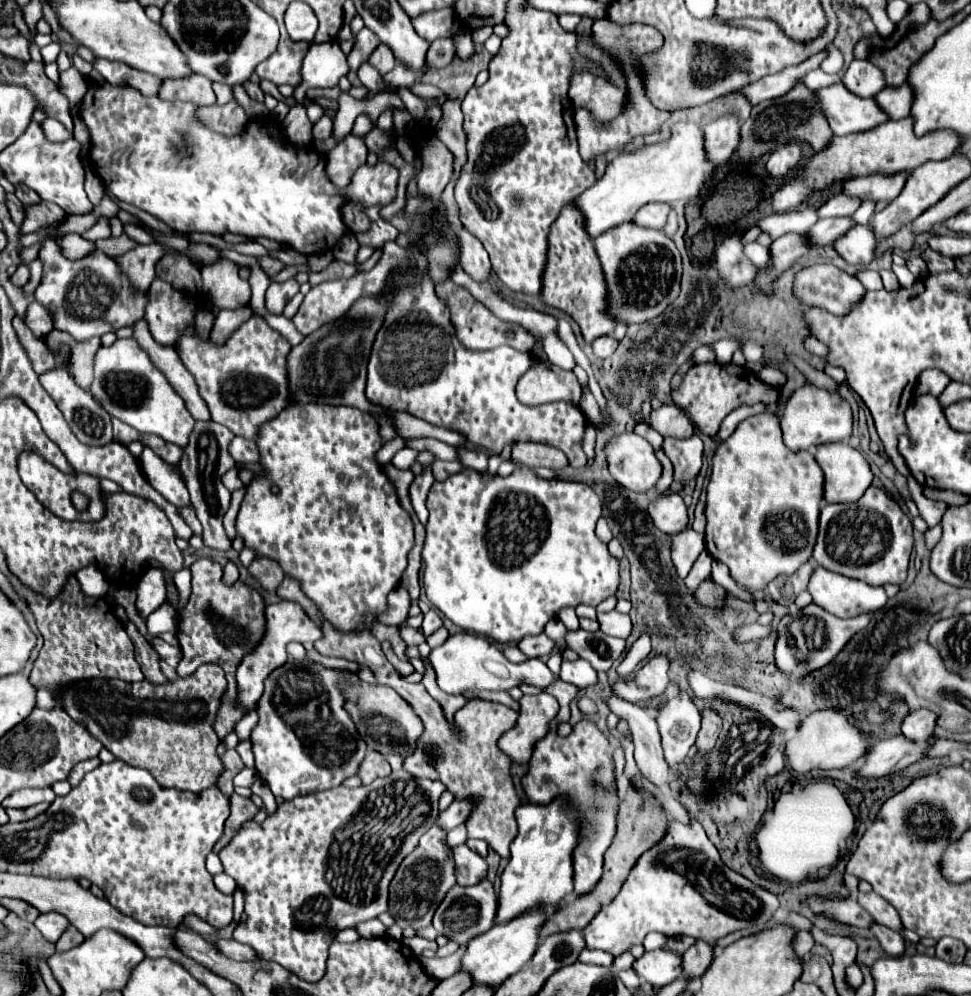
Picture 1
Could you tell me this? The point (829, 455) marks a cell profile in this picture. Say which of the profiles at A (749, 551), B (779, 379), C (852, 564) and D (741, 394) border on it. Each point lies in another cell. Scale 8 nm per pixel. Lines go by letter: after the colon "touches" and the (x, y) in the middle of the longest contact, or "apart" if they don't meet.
A: touches (822, 474)
B: apart
C: touches (849, 502)
D: apart

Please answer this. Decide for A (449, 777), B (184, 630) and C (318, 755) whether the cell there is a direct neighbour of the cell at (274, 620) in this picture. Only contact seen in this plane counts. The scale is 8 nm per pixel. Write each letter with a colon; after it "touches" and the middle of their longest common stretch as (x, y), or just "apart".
A: touches (308, 616)
B: touches (246, 654)
C: touches (266, 678)

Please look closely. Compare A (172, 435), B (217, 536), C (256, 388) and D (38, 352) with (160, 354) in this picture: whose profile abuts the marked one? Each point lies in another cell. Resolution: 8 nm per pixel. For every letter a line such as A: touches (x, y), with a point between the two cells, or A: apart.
A: touches (177, 393)
B: touches (202, 419)
C: touches (194, 380)
D: apart

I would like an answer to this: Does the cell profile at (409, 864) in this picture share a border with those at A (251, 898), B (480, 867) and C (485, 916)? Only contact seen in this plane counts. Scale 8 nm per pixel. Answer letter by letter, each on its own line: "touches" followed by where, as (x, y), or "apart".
A: touches (400, 863)
B: touches (454, 865)
C: touches (441, 901)

